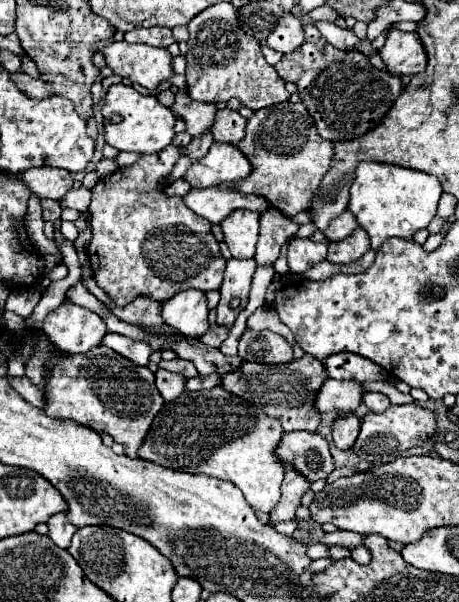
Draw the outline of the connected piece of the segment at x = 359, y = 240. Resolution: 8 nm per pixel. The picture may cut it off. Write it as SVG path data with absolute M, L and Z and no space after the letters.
M355 229L355 233L351 233L349 237L345 237L343 241L337 243L329 243L329 253L327 253L327 261L331 263L353 263L359 257L363 257L363 253L369 251L367 245L367 233L363 233L363 229Z

